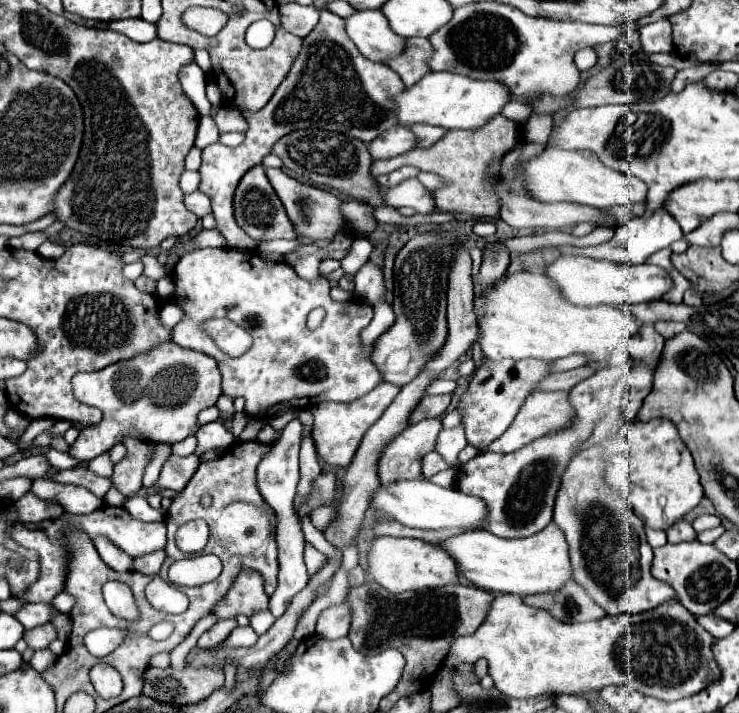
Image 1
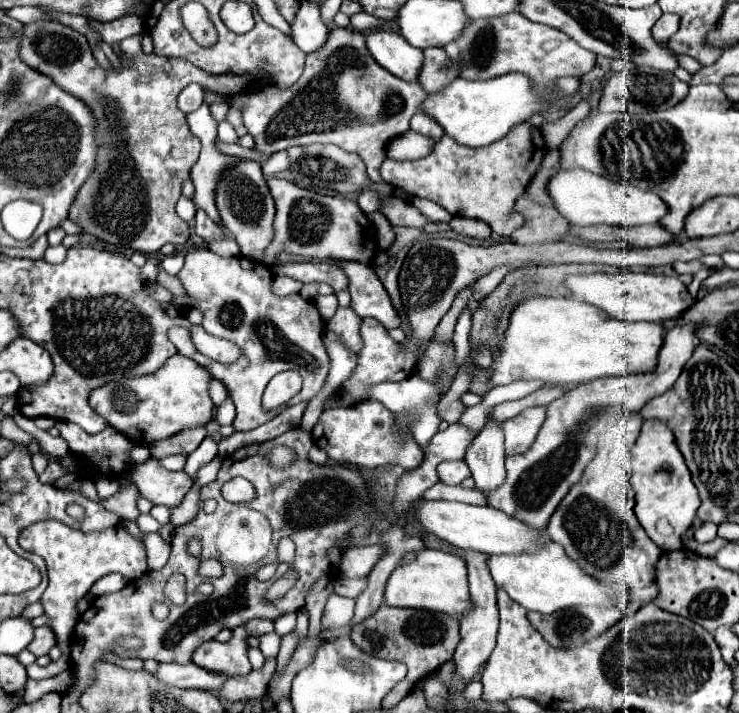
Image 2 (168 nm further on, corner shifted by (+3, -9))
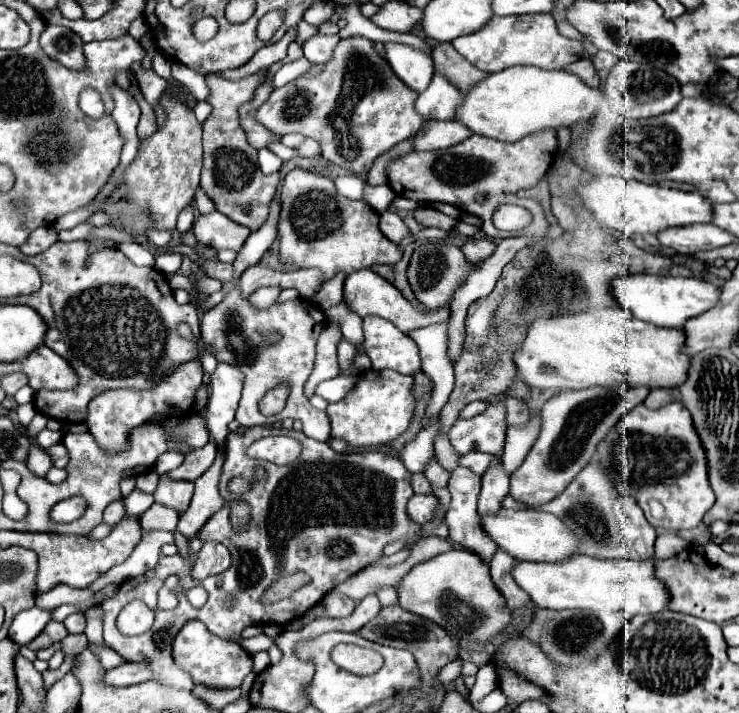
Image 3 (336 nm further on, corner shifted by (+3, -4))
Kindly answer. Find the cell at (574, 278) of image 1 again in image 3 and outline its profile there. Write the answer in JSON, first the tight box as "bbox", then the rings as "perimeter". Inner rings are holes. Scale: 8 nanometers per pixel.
{"bbox":[611,274,717,328],"perimeter":[[[627,274],[611,280],[613,298],[633,312],[635,318],[665,326],[681,328],[685,320],[705,312],[717,302],[717,286],[699,278],[673,278],[673,276],[655,276],[655,274]]]}

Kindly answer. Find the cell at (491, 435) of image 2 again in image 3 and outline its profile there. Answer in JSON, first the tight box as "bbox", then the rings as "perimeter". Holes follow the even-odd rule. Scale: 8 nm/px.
{"bbox":[479,464,509,514],"perimeter":[[[503,464],[491,466],[487,474],[481,476],[481,494],[479,494],[479,514],[491,514],[501,508],[501,500],[509,492],[509,474],[503,470]]]}

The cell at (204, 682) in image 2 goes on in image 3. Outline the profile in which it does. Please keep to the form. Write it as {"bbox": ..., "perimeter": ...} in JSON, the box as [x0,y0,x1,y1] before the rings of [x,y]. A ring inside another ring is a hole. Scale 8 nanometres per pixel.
{"bbox":[105,662,155,686],"perimeter":[[[125,662],[113,670],[107,670],[105,682],[111,686],[131,686],[153,680],[155,674],[147,662]]]}

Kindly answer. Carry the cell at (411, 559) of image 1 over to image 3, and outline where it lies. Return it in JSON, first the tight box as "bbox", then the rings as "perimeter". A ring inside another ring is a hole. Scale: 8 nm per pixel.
{"bbox":[397,550,511,642],"perimeter":[[[447,550],[413,566],[397,586],[399,606],[437,622],[459,640],[485,642],[511,626],[511,612],[489,576],[489,566],[469,550]]]}

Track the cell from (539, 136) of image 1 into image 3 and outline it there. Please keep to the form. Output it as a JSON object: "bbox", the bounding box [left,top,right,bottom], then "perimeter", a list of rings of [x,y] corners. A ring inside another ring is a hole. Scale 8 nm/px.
{"bbox":[451,14,587,72],"perimeter":[[[523,14],[507,18],[493,16],[491,22],[487,22],[487,26],[483,26],[473,34],[459,36],[451,44],[461,56],[465,56],[471,64],[475,64],[483,72],[501,72],[517,64],[561,70],[587,56],[583,42],[569,40],[559,34],[551,14]]]}

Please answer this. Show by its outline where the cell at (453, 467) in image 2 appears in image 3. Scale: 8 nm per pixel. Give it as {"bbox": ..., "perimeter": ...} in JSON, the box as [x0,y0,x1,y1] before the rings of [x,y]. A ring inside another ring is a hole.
{"bbox":[459,452,493,474],"perimeter":[[[471,452],[459,458],[459,466],[473,470],[475,474],[483,474],[485,468],[493,462],[493,454],[483,454],[483,452]]]}

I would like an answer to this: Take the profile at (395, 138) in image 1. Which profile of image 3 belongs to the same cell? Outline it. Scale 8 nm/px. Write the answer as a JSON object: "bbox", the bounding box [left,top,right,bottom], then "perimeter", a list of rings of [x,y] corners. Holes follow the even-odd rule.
{"bbox":[413,120,471,152],"perimeter":[[[455,120],[423,122],[417,136],[413,136],[413,148],[419,152],[449,148],[453,144],[463,142],[469,136],[471,136],[471,132],[461,122],[455,122]]]}

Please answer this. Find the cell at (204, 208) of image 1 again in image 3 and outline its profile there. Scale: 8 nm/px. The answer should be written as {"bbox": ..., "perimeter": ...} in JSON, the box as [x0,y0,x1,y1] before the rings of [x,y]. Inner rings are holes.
{"bbox":[193,210,251,250],"perimeter":[[[213,210],[209,214],[201,214],[195,220],[193,234],[197,242],[211,246],[215,250],[221,250],[221,248],[239,250],[251,232],[245,226],[229,220],[225,214]]]}

